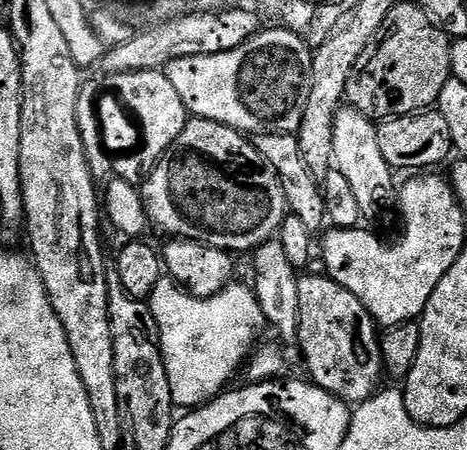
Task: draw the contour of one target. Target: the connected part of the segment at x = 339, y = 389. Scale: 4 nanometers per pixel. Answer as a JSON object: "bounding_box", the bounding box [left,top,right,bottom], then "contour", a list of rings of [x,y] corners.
{"bounding_box":[296,274,383,406],"contour":[[[318,274],[318,276],[302,275],[299,279],[299,330],[297,331],[296,347],[301,347],[305,355],[305,368],[308,379],[327,390],[333,396],[344,400],[350,406],[356,406],[365,400],[370,400],[379,391],[377,383],[383,380],[381,367],[381,342],[379,339],[379,325],[373,315],[339,282],[335,282],[330,276]]]}

